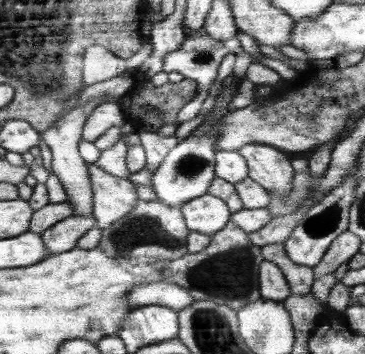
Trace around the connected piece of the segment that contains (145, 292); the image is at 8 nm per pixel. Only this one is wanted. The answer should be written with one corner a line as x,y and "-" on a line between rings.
166,281
138,286
138,290
134,288
128,294
128,300
132,302
132,307
136,307
136,309
159,304
178,311
188,308
190,303
195,301
185,288
182,288
179,284

